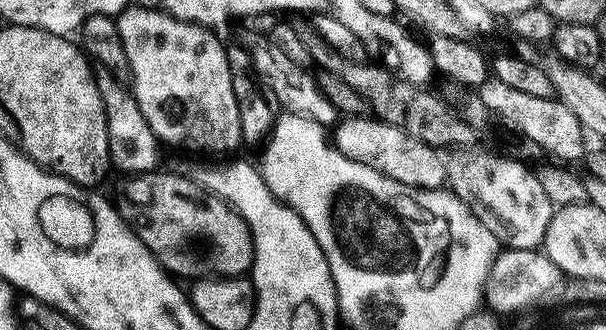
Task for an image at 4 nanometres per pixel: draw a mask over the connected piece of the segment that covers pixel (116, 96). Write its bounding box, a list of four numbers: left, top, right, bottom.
[93,63,161,177]

